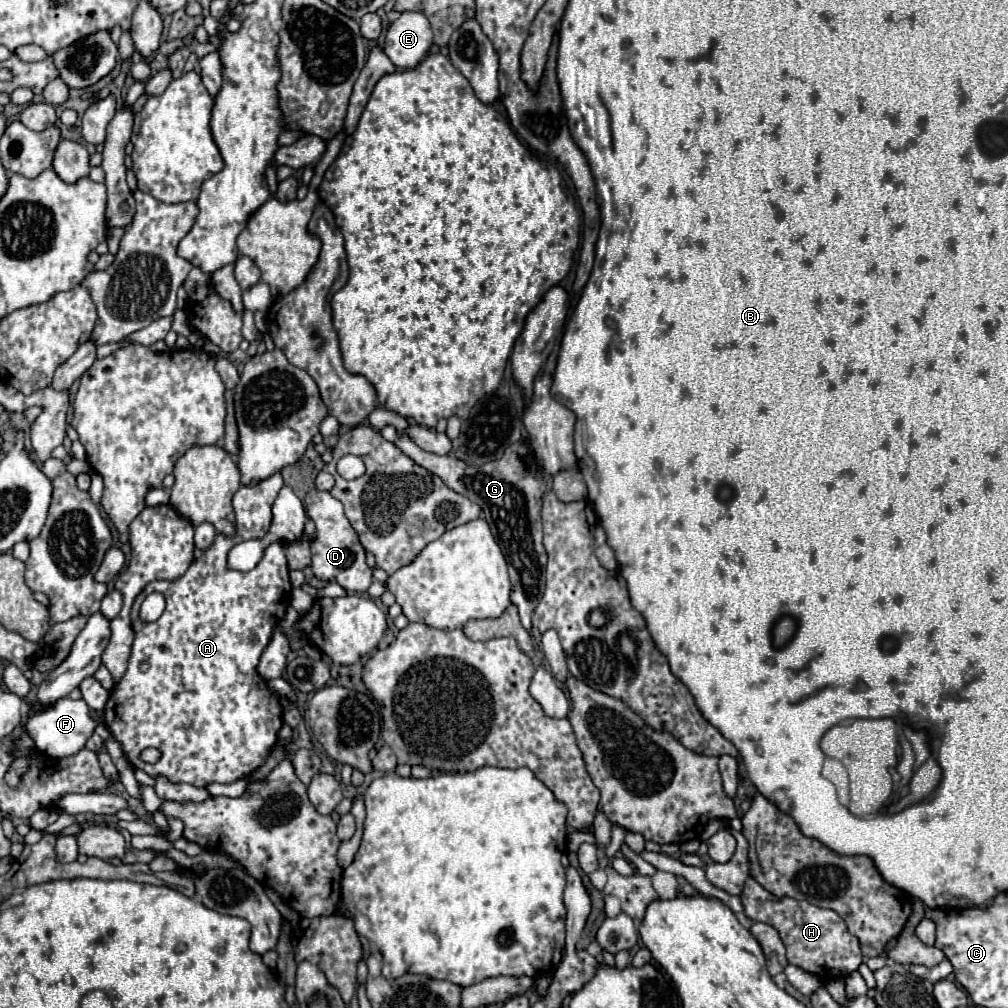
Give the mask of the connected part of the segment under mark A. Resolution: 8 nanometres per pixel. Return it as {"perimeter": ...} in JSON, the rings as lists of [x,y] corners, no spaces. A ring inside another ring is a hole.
{"perimeter":[[[273,474],[253,486],[241,486],[233,496],[237,534],[227,538],[223,534],[215,536],[209,550],[197,558],[189,570],[177,580],[157,580],[143,588],[135,598],[131,610],[131,622],[135,630],[133,654],[129,668],[121,682],[111,690],[105,706],[105,724],[111,734],[119,740],[127,760],[145,770],[149,776],[167,776],[173,782],[187,782],[193,786],[207,786],[211,782],[235,782],[249,776],[269,752],[275,748],[279,728],[283,724],[283,708],[279,696],[267,688],[267,682],[257,674],[257,662],[271,640],[273,628],[285,616],[291,602],[291,582],[285,558],[285,546],[281,542],[269,544],[265,548],[263,560],[255,570],[239,572],[227,568],[227,554],[235,544],[251,538],[263,538],[271,526],[271,504],[283,486],[281,474]],[[161,592],[167,600],[165,612],[155,622],[143,622],[139,618],[139,606],[147,594]],[[141,664],[147,664],[147,670]],[[145,748],[157,748],[161,758],[155,764],[145,764],[141,752]]]}

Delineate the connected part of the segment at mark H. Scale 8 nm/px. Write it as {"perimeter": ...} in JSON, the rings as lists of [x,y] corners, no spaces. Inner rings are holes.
{"perimeter":[[[747,878],[741,902],[745,906],[745,916],[755,922],[765,922],[779,932],[787,948],[787,960],[793,966],[799,966],[805,972],[815,974],[821,982],[845,978],[855,972],[863,962],[859,940],[847,932],[847,926],[839,914],[833,910],[817,908],[805,900],[795,898],[777,898],[765,888],[761,888],[753,878]],[[847,932],[847,936],[845,936]]]}

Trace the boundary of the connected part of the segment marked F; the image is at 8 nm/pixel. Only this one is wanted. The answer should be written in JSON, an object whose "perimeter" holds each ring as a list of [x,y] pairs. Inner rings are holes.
{"perimeter":[[[63,698],[59,702],[55,702],[51,708],[43,708],[35,714],[31,714],[31,718],[27,720],[27,732],[31,734],[31,738],[35,740],[37,750],[43,756],[49,758],[67,758],[77,754],[79,750],[85,748],[87,740],[91,738],[93,730],[103,724],[103,710],[99,710],[99,720],[91,718],[89,714],[89,706],[85,704],[85,700],[71,700],[71,698]]]}

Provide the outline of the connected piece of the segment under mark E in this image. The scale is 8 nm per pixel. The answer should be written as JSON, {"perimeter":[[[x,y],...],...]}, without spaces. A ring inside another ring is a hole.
{"perimeter":[[[403,12],[385,34],[385,54],[397,68],[415,68],[431,44],[433,32],[421,12]]]}

